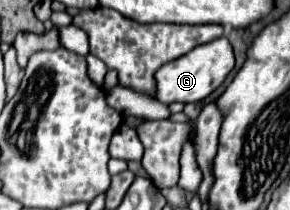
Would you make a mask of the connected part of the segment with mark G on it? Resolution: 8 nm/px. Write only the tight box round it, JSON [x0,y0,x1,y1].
[155,36,235,104]

